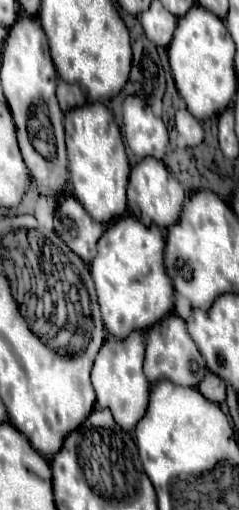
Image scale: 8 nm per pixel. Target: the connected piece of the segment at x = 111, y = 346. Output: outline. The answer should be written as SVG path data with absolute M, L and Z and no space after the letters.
M131 333L127 341L115 341L113 337L109 337L103 343L91 371L91 381L97 393L95 409L109 409L115 423L125 431L135 429L135 425L145 417L149 405L149 381L143 373L143 357L145 357L143 333Z

